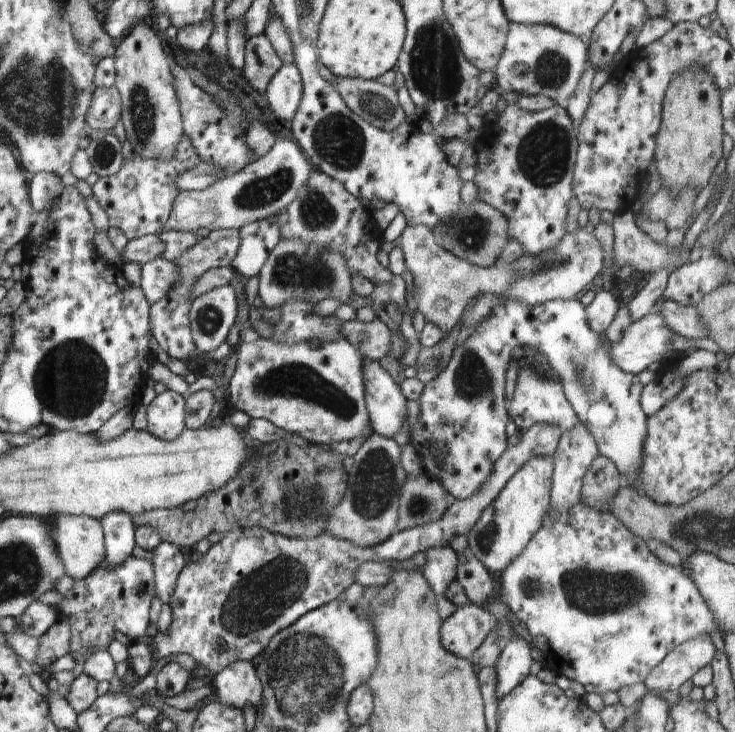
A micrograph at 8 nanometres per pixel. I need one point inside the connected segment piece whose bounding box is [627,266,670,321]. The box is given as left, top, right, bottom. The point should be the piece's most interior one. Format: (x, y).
(641, 303)

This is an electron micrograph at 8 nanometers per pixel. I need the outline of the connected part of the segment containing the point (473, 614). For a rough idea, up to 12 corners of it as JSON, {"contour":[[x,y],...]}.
{"contour":[[458,607],[439,630],[442,646],[470,659],[495,620]]}

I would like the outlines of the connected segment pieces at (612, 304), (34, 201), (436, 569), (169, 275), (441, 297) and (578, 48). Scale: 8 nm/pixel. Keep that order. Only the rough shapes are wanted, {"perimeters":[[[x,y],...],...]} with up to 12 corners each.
{"perimeters":[[[598,289],[585,306],[588,326],[604,333],[623,301]],[[37,172],[27,183],[36,214],[51,208],[64,185],[61,177]],[[448,544],[425,552],[422,574],[435,595],[457,577]],[[161,256],[141,266],[149,305],[179,281],[179,266]],[[424,225],[400,235],[417,309],[444,334],[468,302],[499,293],[510,262],[481,267],[434,242]],[[509,21],[493,85],[564,106],[589,58],[580,37]]]}

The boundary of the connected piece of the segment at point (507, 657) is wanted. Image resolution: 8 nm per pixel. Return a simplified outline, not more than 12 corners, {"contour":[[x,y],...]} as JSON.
{"contour":[[516,636],[502,644],[495,695],[512,692],[531,671],[530,646]]}

